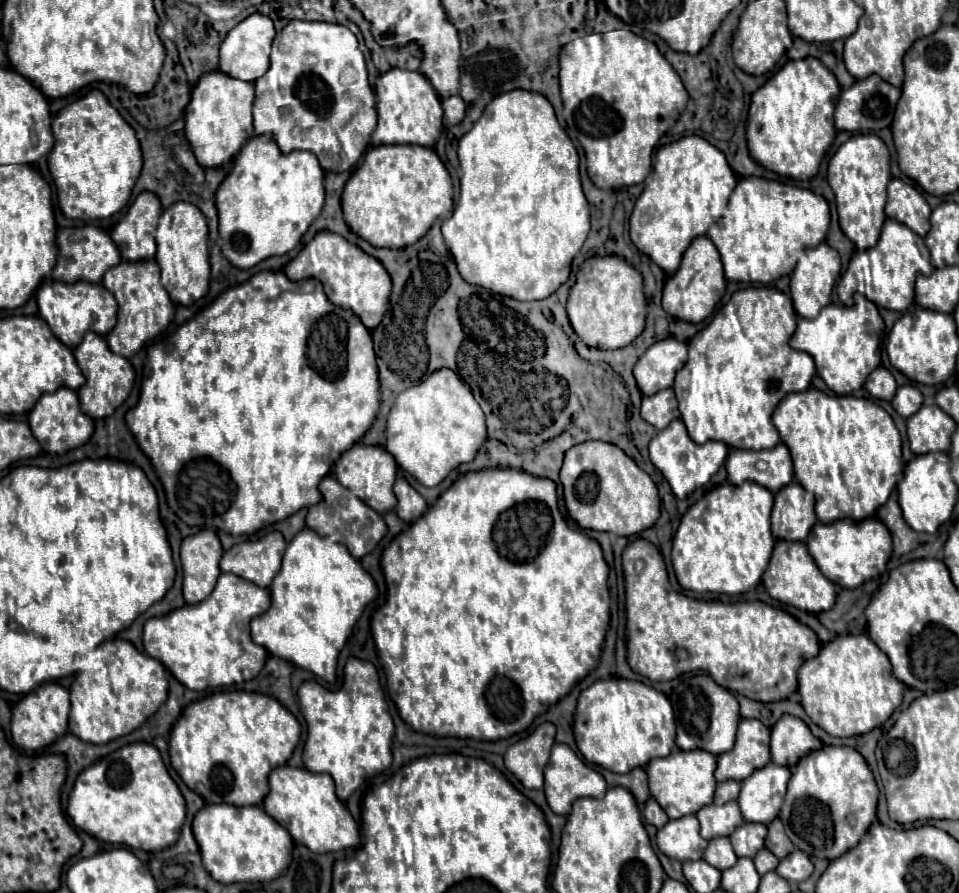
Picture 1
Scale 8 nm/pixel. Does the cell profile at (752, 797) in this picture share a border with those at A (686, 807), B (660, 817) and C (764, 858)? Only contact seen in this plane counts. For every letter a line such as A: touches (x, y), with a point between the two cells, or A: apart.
A: apart
B: apart
C: apart

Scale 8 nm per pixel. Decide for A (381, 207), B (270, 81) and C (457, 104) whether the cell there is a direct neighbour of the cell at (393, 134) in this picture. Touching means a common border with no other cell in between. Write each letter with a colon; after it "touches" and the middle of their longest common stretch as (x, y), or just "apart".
A: touches (403, 143)
B: touches (376, 115)
C: touches (442, 112)

